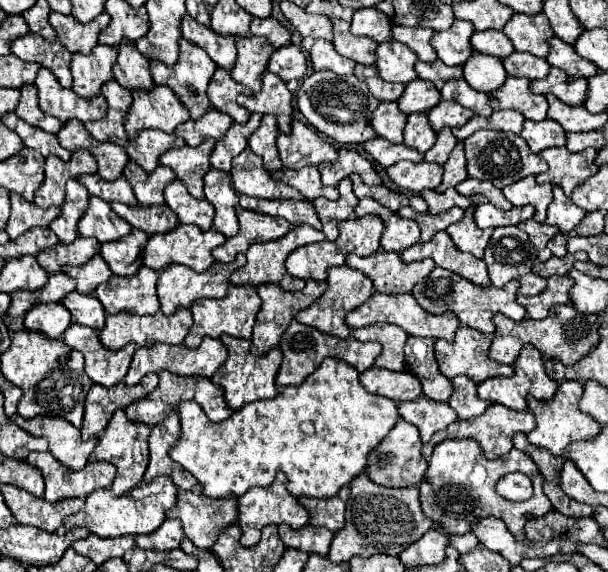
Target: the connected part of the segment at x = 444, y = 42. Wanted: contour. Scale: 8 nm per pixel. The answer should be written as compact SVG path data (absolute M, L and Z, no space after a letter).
M454 19L452 27L440 33L434 33L430 43L438 55L440 61L446 65L464 65L464 61L472 55L470 47L470 37L474 33L472 23Z

